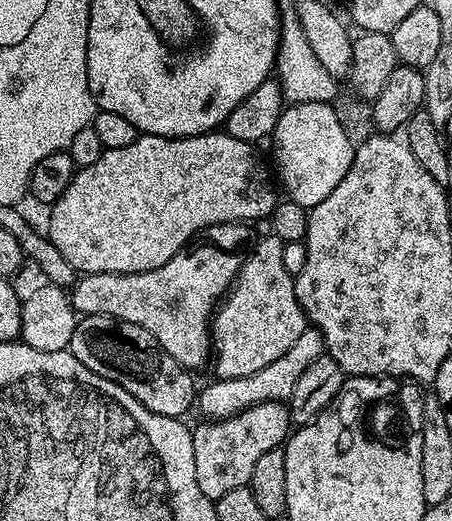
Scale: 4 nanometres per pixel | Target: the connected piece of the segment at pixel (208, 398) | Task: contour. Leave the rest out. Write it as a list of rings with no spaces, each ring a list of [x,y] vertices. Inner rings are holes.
[[[308,328],[304,332],[300,332],[300,337],[292,343],[292,348],[288,348],[288,352],[284,352],[284,356],[279,356],[278,359],[272,360],[272,364],[260,368],[260,372],[252,372],[252,376],[240,376],[239,378],[220,378],[211,381],[211,386],[206,386],[203,390],[201,387],[196,394],[196,410],[203,414],[203,419],[217,420],[230,418],[233,414],[244,412],[256,404],[289,403],[292,388],[296,388],[296,384],[299,382],[301,374],[307,370],[308,364],[312,364],[312,360],[323,357],[325,354],[324,336],[320,331]]]

